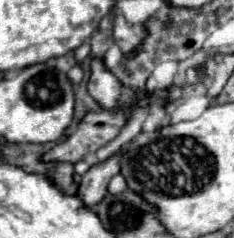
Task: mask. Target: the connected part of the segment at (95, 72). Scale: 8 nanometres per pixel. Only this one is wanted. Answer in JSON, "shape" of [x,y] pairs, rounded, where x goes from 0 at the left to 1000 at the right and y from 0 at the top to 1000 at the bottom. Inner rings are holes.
{"shape":[[[393,244],[385,252],[376,395],[453,462],[479,462],[479,454],[504,445],[513,336],[444,277],[436,244]]]}

